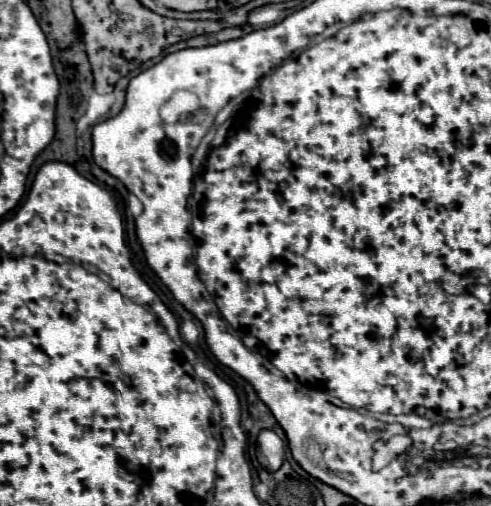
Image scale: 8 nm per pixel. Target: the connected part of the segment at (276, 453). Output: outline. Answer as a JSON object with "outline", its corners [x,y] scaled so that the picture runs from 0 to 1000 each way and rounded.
{"outline":[[[536,850],[523,866],[527,893],[544,913],[544,933],[568,929],[576,917],[576,870],[556,850]]]}

